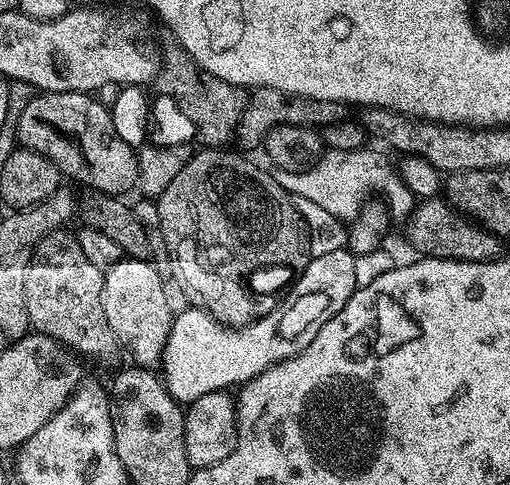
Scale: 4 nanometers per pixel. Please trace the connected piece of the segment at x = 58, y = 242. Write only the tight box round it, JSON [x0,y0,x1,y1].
[24,230,116,360]

